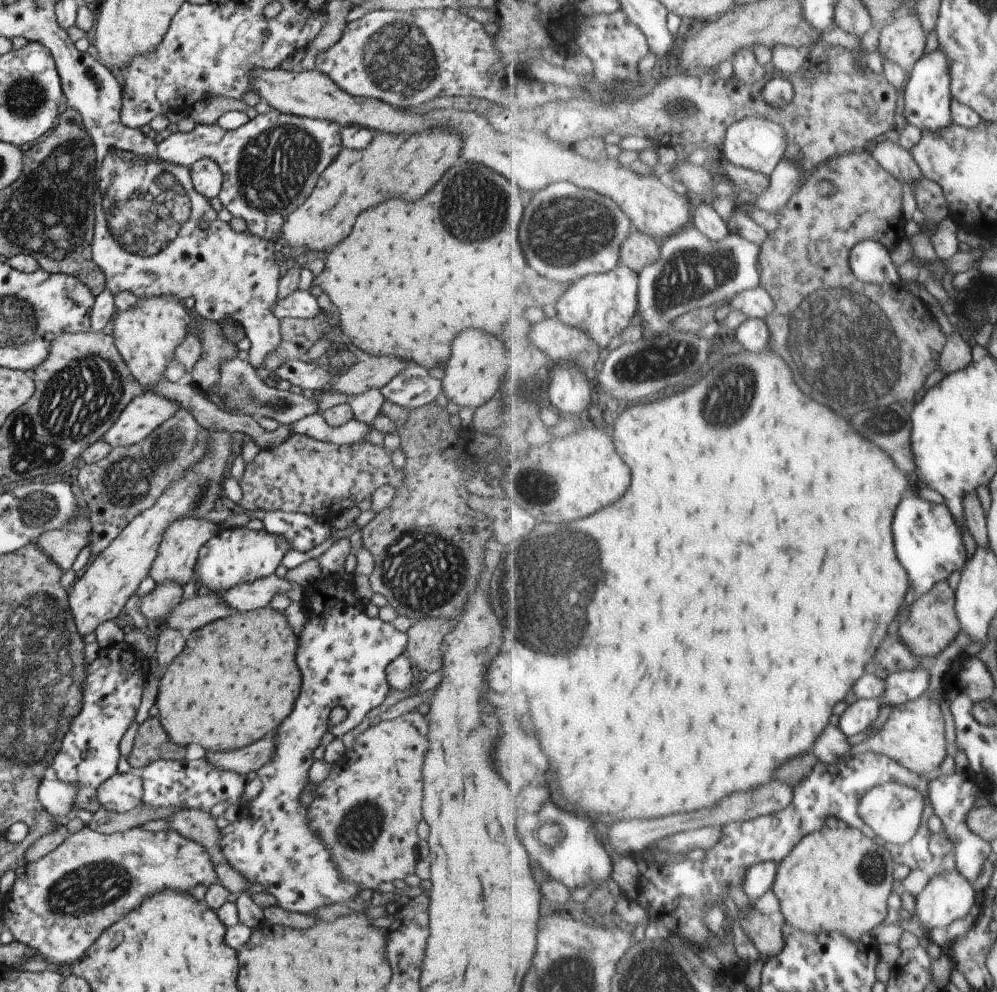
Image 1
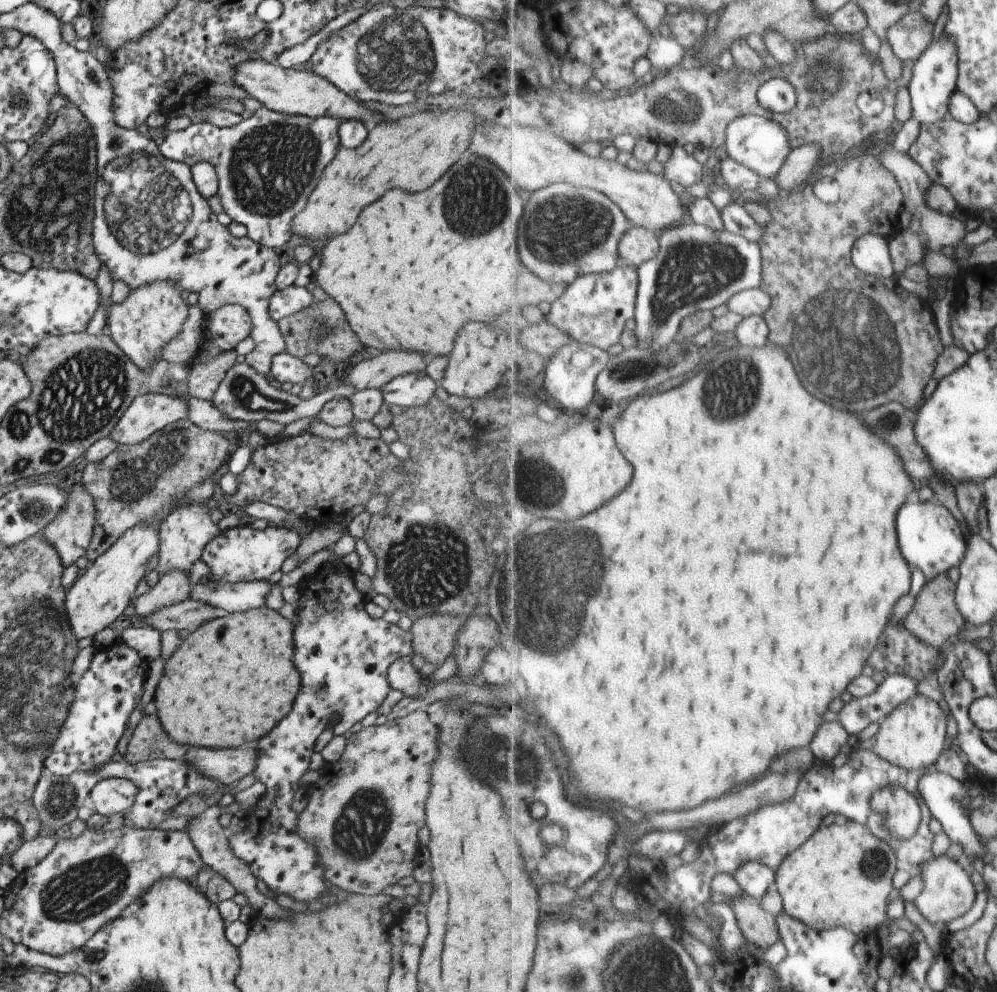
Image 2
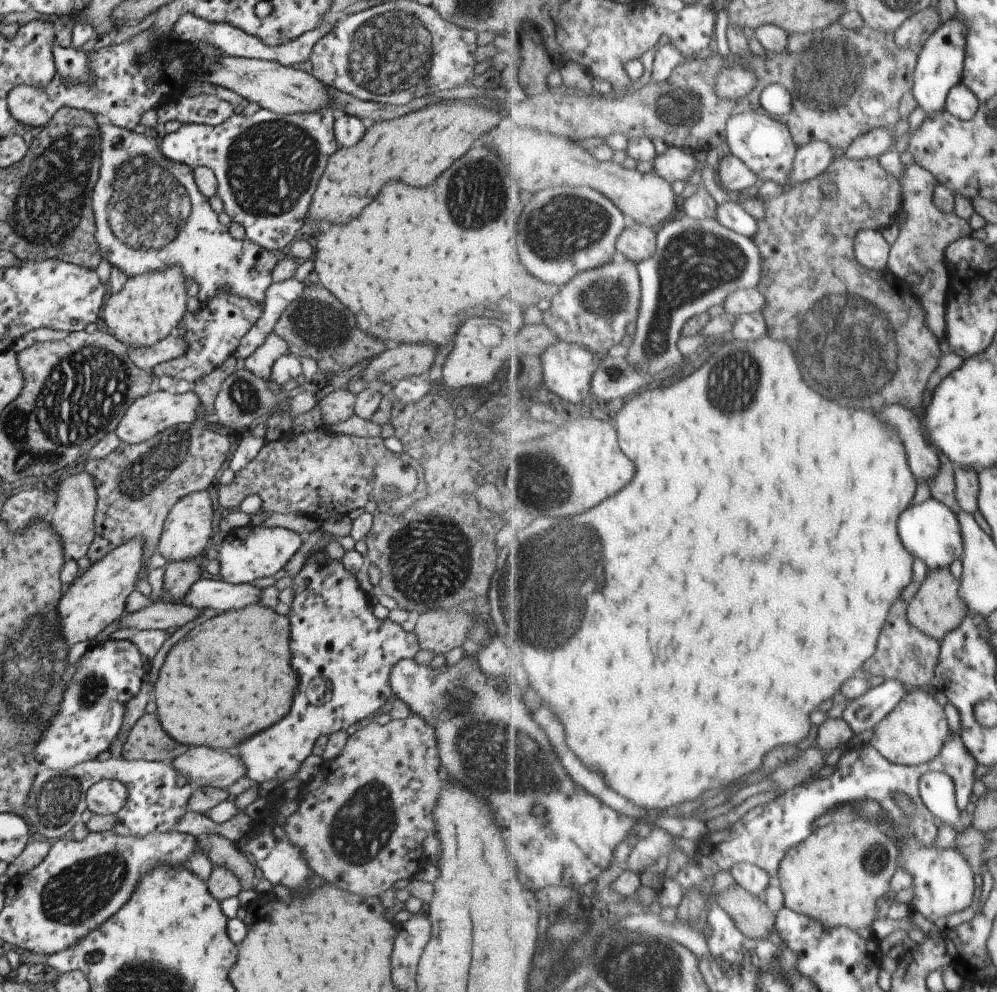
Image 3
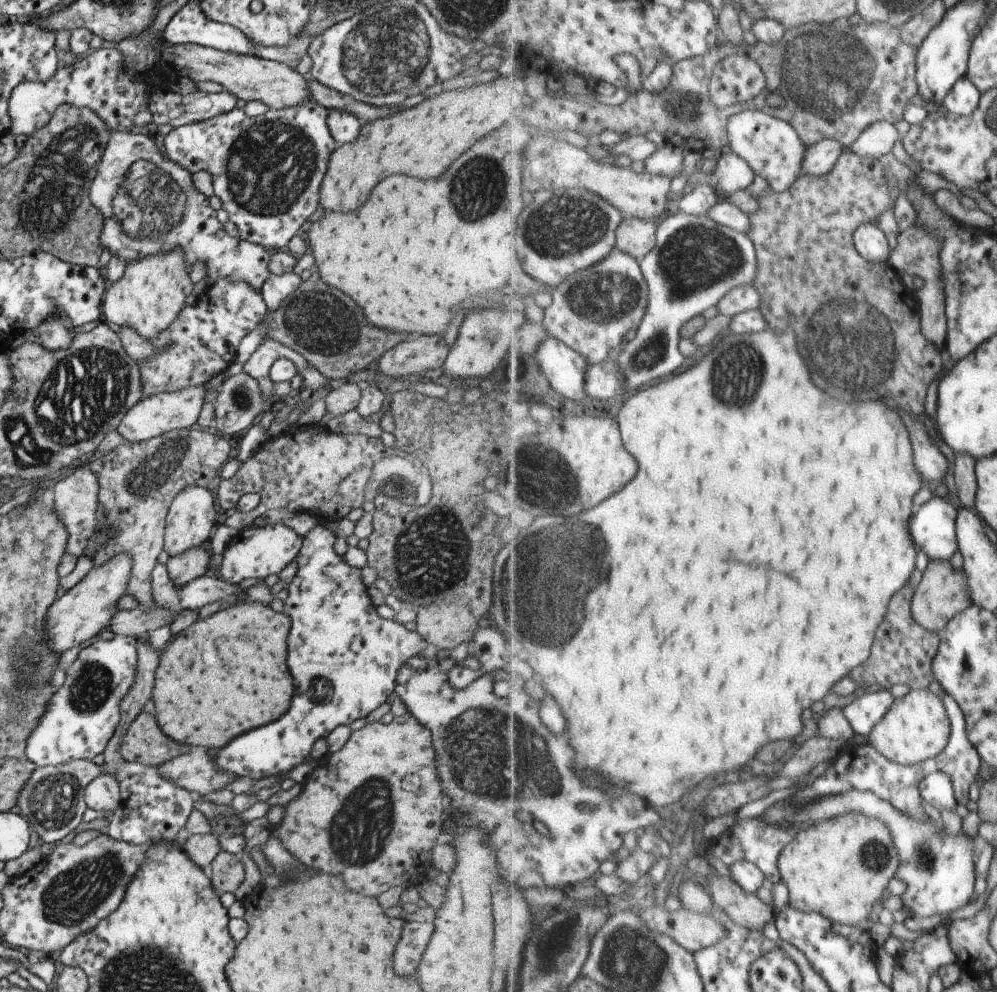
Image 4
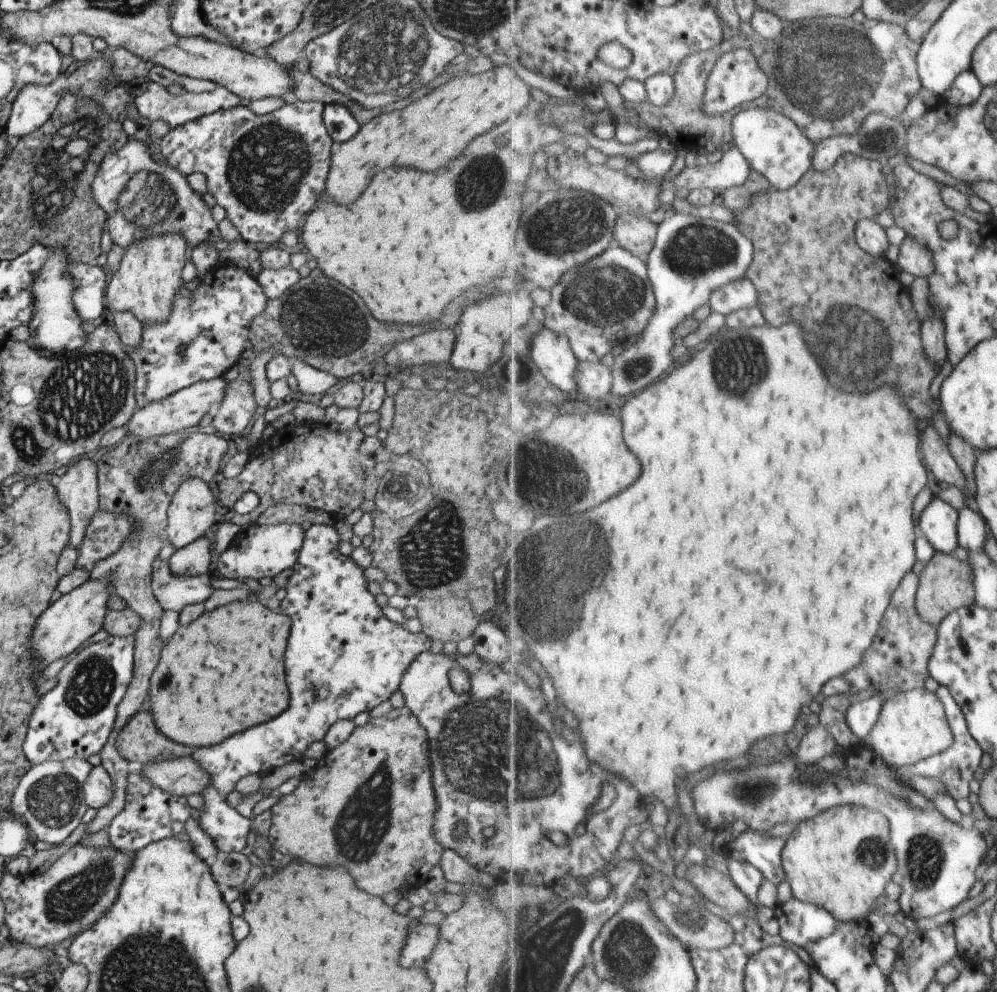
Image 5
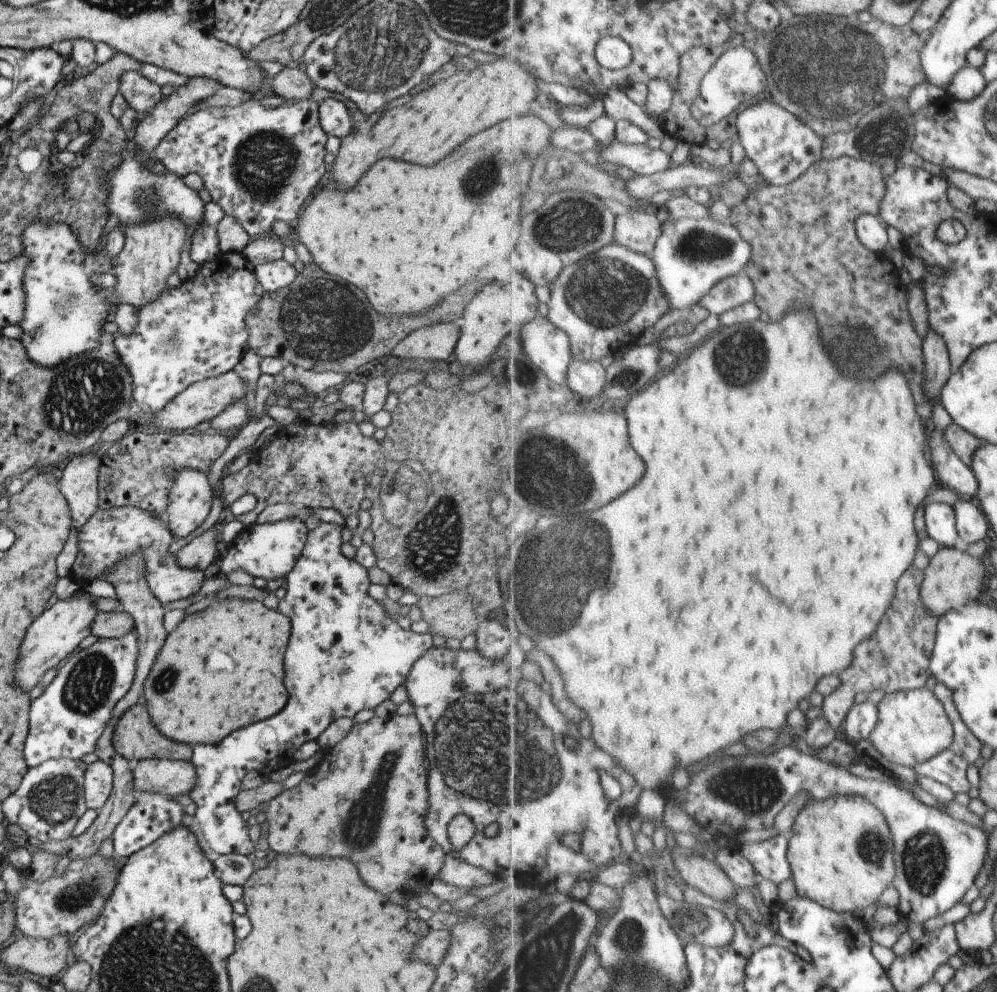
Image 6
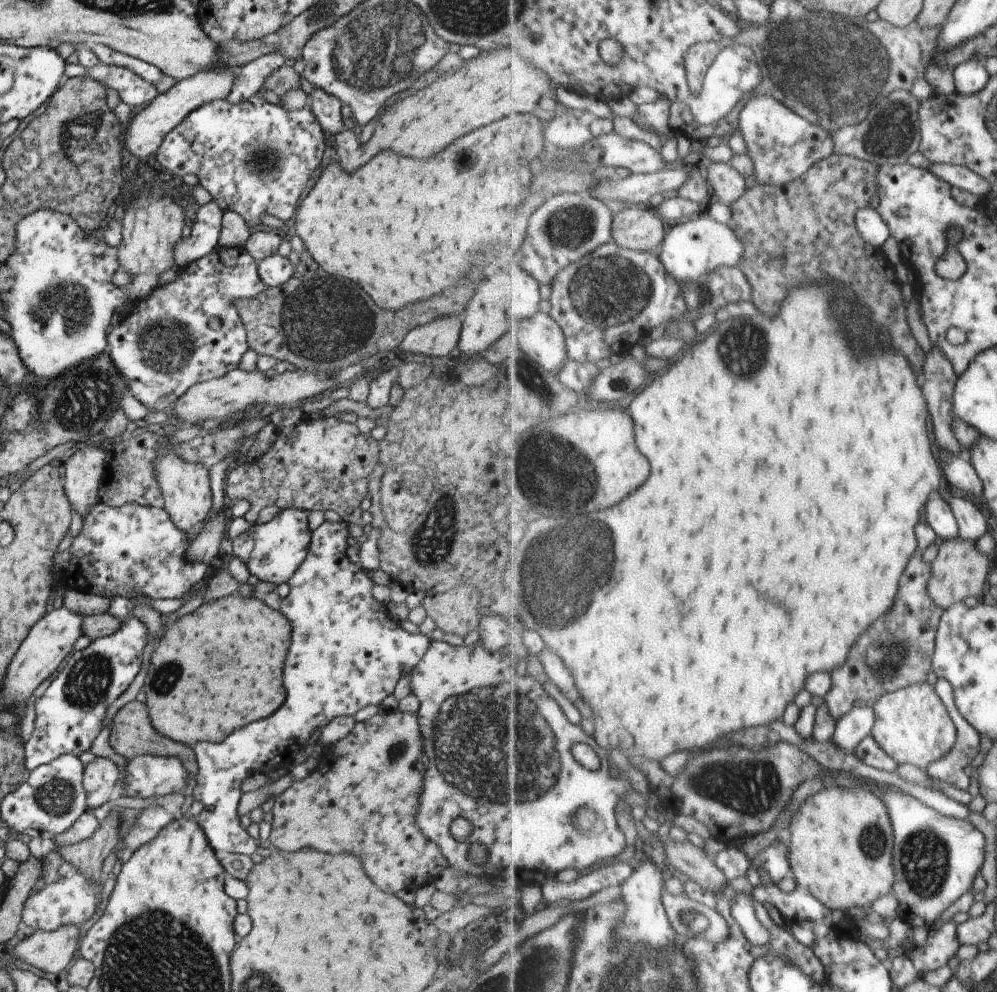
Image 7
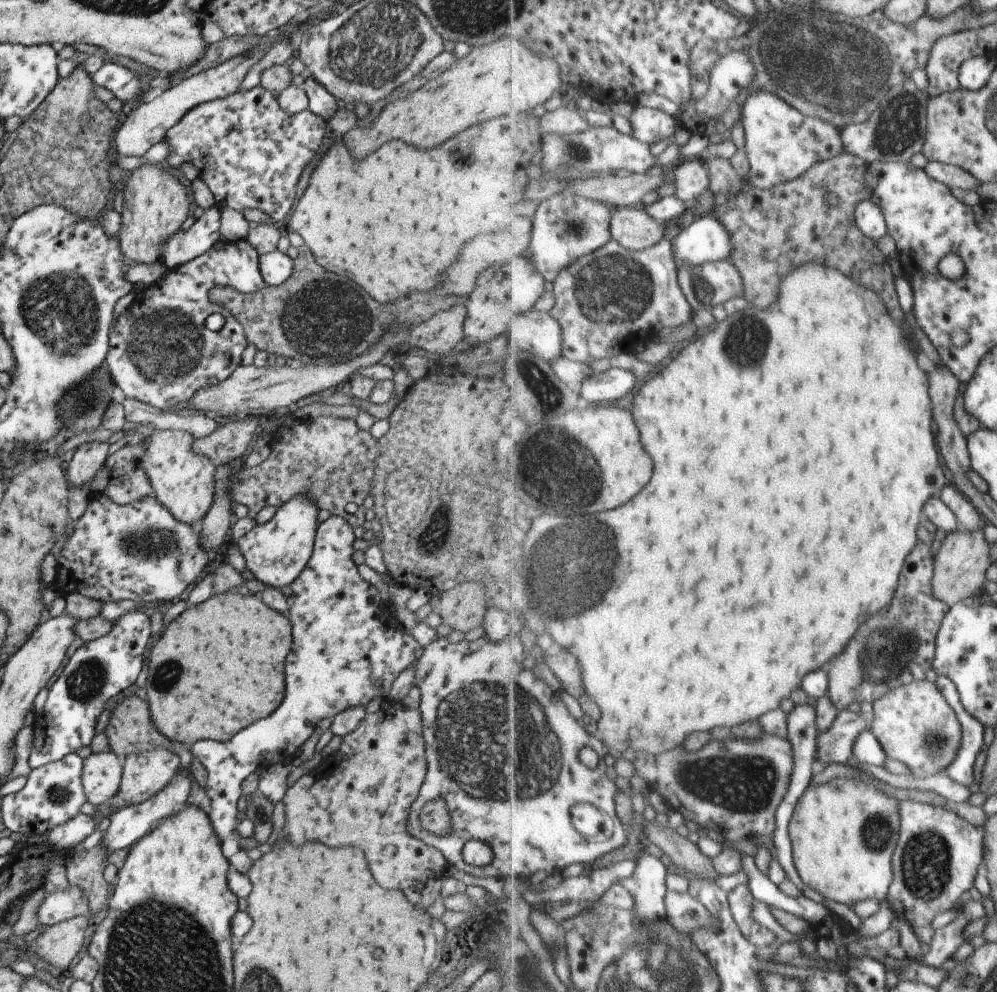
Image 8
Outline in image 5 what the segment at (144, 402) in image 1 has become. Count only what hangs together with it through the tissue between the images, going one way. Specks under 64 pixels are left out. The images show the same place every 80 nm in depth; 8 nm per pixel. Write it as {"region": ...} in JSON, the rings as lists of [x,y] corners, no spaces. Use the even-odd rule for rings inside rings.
{"region":[[[223,377],[197,381],[161,400],[136,408],[131,418],[123,426],[125,432],[140,437],[150,437],[179,433],[185,428],[199,424],[202,416],[211,414],[224,397],[228,382]]]}

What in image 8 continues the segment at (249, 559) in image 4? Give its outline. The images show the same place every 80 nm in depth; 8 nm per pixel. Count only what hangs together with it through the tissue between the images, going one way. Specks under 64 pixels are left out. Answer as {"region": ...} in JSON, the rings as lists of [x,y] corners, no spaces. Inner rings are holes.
{"region":[[[303,494],[289,498],[275,510],[275,515],[265,524],[256,524],[241,538],[234,541],[245,560],[245,568],[257,581],[280,589],[287,586],[306,568],[317,529],[317,513],[313,502]]]}

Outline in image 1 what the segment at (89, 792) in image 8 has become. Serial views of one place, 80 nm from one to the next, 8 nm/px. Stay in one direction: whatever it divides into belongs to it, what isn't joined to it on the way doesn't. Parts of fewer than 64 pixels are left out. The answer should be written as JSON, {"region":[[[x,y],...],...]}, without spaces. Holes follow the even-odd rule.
{"region":[[[132,771],[115,774],[107,778],[97,791],[100,810],[115,813],[128,813],[141,804],[143,786],[141,778]]]}

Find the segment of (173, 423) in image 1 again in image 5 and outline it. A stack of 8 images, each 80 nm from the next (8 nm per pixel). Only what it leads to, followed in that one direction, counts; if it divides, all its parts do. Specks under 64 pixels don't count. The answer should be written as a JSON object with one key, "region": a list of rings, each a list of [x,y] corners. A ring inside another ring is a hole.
{"region":[[[182,432],[168,435],[140,437],[125,434],[112,448],[108,448],[96,464],[96,481],[98,509],[114,512],[116,515],[129,515],[134,520],[134,530],[130,533],[120,549],[111,556],[100,560],[90,570],[89,578],[93,580],[108,579],[112,592],[124,600],[127,609],[132,610],[140,620],[140,627],[134,632],[134,661],[132,677],[123,698],[116,706],[115,720],[104,745],[97,753],[100,765],[107,771],[112,782],[113,794],[104,807],[96,810],[95,816],[84,826],[84,835],[107,829],[113,817],[124,809],[126,786],[128,785],[127,761],[121,758],[115,746],[115,739],[121,727],[133,716],[143,700],[147,698],[151,673],[160,655],[163,642],[158,635],[158,626],[165,616],[161,605],[153,596],[150,587],[150,572],[153,560],[164,544],[166,510],[171,495],[183,480],[197,477],[209,483],[217,476],[219,462],[227,450],[227,441],[209,433]]]}

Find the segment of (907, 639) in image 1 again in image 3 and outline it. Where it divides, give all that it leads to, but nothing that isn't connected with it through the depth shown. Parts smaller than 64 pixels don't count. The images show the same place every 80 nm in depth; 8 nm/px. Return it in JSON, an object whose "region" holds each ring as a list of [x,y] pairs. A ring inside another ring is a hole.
{"region":[[[949,567],[928,570],[915,596],[908,606],[909,620],[920,631],[935,637],[939,642],[955,630],[971,612],[960,595],[961,578],[955,578]]]}

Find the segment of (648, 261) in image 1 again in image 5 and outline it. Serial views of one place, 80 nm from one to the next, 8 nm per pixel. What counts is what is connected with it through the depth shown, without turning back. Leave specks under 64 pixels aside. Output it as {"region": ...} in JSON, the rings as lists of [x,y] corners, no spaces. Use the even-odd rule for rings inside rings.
{"region":[[[626,212],[615,225],[616,242],[647,261],[658,239],[658,225],[646,216]]]}

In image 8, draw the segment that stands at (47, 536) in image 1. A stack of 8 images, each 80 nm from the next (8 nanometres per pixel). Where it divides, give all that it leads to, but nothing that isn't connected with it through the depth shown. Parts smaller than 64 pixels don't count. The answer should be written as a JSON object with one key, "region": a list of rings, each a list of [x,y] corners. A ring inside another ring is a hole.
{"region":[[[85,442],[73,450],[73,455],[67,468],[65,478],[67,486],[88,486],[96,472],[101,469],[107,459],[108,444],[103,442]]]}

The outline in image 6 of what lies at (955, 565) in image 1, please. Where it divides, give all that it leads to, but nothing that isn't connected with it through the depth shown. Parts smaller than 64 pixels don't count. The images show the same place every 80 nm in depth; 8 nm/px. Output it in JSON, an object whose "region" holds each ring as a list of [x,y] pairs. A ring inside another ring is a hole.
{"region":[[[933,498],[926,503],[926,532],[940,546],[953,547],[959,540],[958,521],[953,506]]]}

